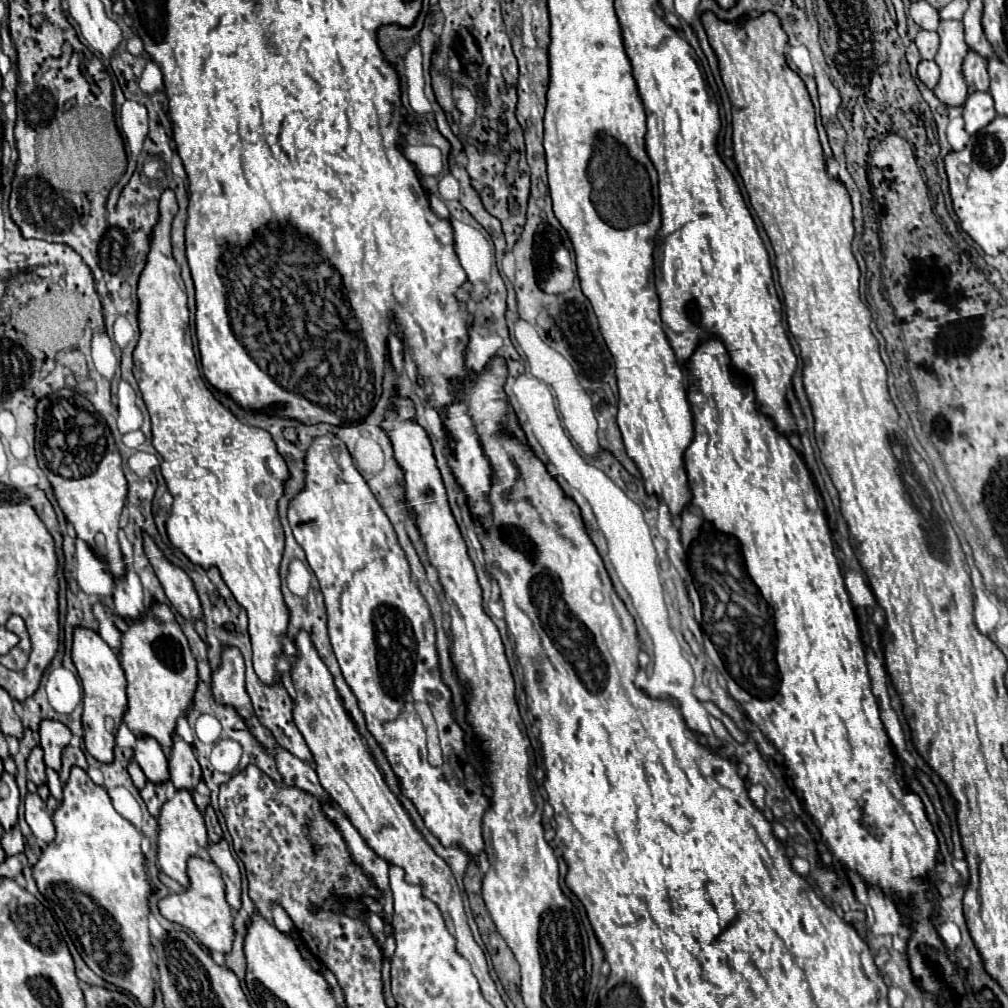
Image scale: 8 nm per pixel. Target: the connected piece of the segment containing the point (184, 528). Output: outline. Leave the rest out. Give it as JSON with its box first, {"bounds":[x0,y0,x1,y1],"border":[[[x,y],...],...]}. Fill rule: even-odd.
{"bounds":[133,190,289,686],"border":[[[165,190],[161,194],[159,210],[161,210],[159,222],[151,234],[149,260],[139,278],[139,290],[137,290],[141,338],[133,352],[135,362],[133,374],[137,378],[147,412],[151,416],[153,446],[165,460],[161,464],[161,474],[173,496],[173,512],[165,524],[167,536],[169,542],[189,558],[189,562],[199,564],[205,570],[209,568],[219,570],[233,598],[247,610],[255,672],[263,684],[273,686],[281,678],[277,662],[283,652],[283,638],[287,634],[289,624],[289,608],[285,608],[279,580],[279,564],[283,556],[285,534],[277,512],[277,502],[285,494],[285,482],[289,480],[289,470],[283,456],[277,452],[269,432],[239,422],[205,386],[193,352],[185,286],[181,280],[179,266],[171,254],[169,232],[171,232],[171,220],[177,214],[177,200],[171,190]]]}

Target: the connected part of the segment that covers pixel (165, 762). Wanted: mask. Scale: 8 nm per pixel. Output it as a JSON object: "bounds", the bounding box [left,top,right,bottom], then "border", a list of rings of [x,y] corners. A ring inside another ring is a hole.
{"bounds":[135,738,169,784],"border":[[[139,738],[135,746],[135,760],[145,772],[149,782],[167,784],[169,782],[169,758],[155,738]]]}

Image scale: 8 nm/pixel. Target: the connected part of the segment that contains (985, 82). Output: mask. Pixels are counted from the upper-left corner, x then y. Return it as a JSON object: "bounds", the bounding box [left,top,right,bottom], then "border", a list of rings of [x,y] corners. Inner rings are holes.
{"bounds":[963,50,989,94],"border":[[[969,50],[963,60],[963,78],[967,82],[969,94],[977,90],[989,90],[989,74],[987,74],[987,62],[977,52]]]}

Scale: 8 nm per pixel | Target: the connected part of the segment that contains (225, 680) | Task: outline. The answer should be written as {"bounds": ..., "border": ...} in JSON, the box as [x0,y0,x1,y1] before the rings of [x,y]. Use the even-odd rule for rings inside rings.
{"bounds":[213,648,251,710],"border":[[[227,648],[223,652],[221,668],[213,672],[213,694],[217,702],[229,704],[235,710],[251,710],[249,694],[245,692],[245,664],[237,648]]]}

